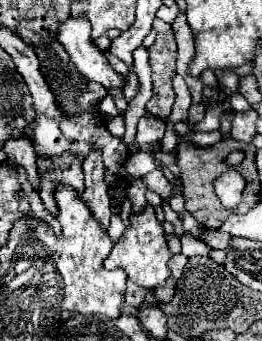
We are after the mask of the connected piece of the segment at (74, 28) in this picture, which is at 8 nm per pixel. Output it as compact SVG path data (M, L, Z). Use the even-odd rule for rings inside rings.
M69 16L59 22L57 38L83 76L105 88L123 88L123 78L109 66L105 50L91 40L91 24L85 16Z

